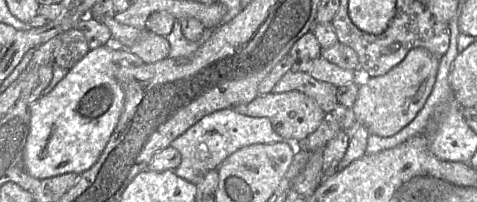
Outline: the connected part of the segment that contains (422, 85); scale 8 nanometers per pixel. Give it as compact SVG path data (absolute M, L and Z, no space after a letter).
M416 47L386 74L360 79L354 104L357 124L365 126L370 134L390 137L412 122L433 90L439 66L438 59L426 48Z

